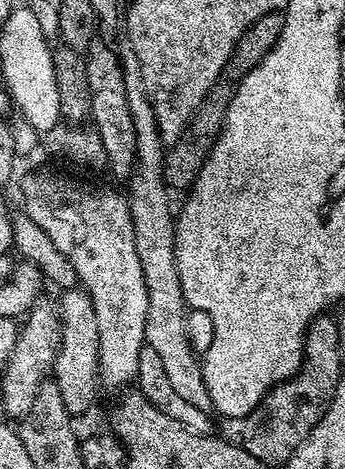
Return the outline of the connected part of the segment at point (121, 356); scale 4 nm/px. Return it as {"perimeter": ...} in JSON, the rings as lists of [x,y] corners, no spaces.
{"perimeter":[[[31,171],[24,175],[21,181],[21,193],[23,195],[23,205],[21,205],[23,212],[31,219],[31,221],[35,221],[37,226],[48,235],[49,239],[53,242],[53,245],[57,247],[58,251],[61,251],[65,257],[71,261],[71,265],[74,266],[74,269],[77,273],[77,277],[80,283],[80,286],[86,291],[91,297],[91,305],[95,305],[95,321],[99,321],[99,383],[102,388],[110,387],[111,390],[120,392],[122,389],[120,387],[125,387],[130,382],[131,384],[136,380],[137,370],[139,369],[139,353],[146,347],[145,342],[145,330],[147,329],[147,285],[143,281],[143,265],[139,265],[139,255],[136,252],[135,248],[135,231],[134,231],[134,222],[131,221],[131,213],[130,207],[128,203],[128,198],[121,192],[121,194],[113,189],[105,189],[103,187],[91,187],[89,185],[85,185],[83,183],[77,183],[71,179],[67,179],[61,175],[57,175],[51,171]]]}

